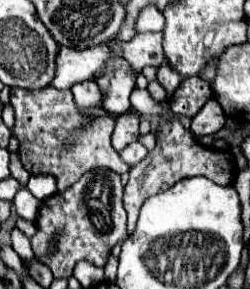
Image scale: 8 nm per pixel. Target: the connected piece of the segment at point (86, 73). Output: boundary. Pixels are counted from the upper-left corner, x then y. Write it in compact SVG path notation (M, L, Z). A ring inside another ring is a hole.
M106 43L90 47L86 51L74 51L70 47L58 45L52 87L70 89L74 83L92 79L98 67L102 67L102 59L106 59Z

